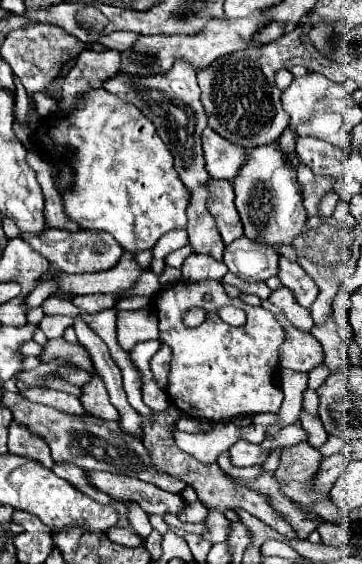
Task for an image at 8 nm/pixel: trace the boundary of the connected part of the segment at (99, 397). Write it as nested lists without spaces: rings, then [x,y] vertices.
[[[95,375],[93,381],[83,387],[83,391],[85,393],[81,397],[81,403],[87,409],[87,413],[91,413],[95,417],[101,417],[101,419],[119,421],[119,411],[107,399],[107,391],[105,391],[103,381],[99,379],[99,375]]]

